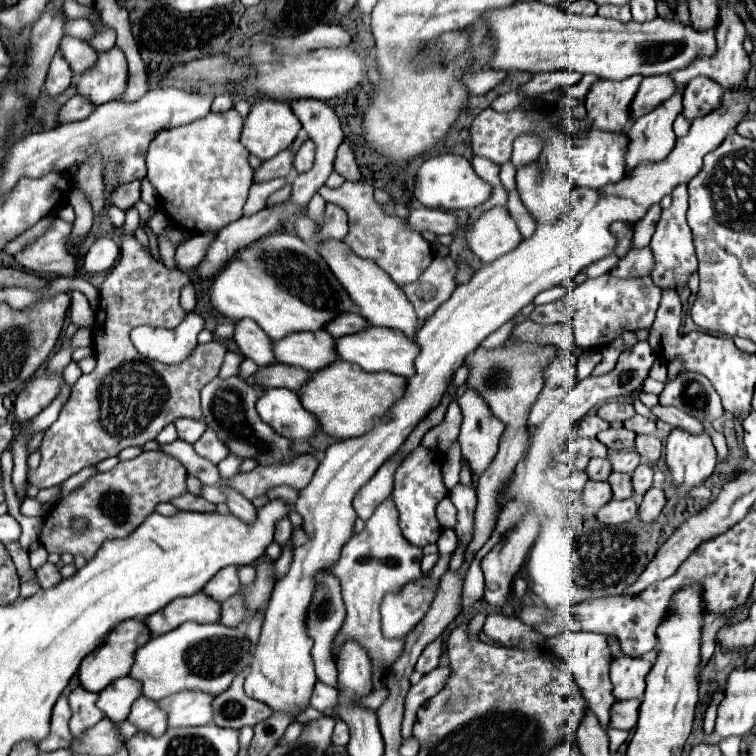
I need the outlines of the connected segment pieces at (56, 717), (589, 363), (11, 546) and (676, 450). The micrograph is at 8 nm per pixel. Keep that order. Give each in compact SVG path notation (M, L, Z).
M59 696L59 700L53 706L51 714L51 732L45 740L39 742L41 750L57 750L57 748L69 748L73 742L73 736L69 732L69 718L71 710L65 696Z
M583 354L577 362L577 380L587 378L593 372L593 368L599 364L599 360L601 360L601 354Z
M5 542L5 550L9 552L11 560L15 562L20 578L23 578L23 580L36 578L35 571L31 568L29 560L27 560L27 554L25 554L23 548L19 546L19 542Z
M671 430L665 444L665 462L675 490L687 496L713 474L717 454L709 436L691 436L683 430Z

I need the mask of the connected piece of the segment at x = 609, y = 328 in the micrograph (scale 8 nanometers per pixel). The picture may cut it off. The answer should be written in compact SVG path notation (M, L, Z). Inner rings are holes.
M605 274L599 278L587 278L561 300L535 306L529 318L537 324L573 324L579 348L601 348L624 331L649 330L662 293L663 290L654 284L650 276L619 280Z

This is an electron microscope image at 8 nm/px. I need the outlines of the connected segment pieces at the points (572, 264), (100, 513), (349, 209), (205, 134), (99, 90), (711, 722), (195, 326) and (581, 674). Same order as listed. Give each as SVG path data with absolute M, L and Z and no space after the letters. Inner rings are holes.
M743 88L743 92L733 94L725 92L723 106L699 120L693 120L689 134L677 140L667 160L661 160L659 164L643 164L643 168L637 168L631 172L631 176L625 176L619 184L611 184L611 188L605 188L603 192L573 188L569 198L569 214L563 216L559 224L539 224L535 234L523 240L519 248L501 256L495 260L495 264L481 266L471 282L457 286L451 298L443 302L437 312L419 328L415 336L419 346L419 356L415 358L415 376L407 378L405 394L389 408L387 418L379 420L369 432L359 438L347 438L331 444L309 486L299 492L295 512L303 518L301 528L307 534L307 542L299 548L293 548L293 560L287 574L275 580L269 604L265 608L251 672L245 680L247 696L269 704L273 710L289 710L293 716L309 706L317 676L315 664L311 660L313 640L307 632L307 610L317 586L317 574L329 572L329 568L335 566L343 544L353 534L353 522L357 516L351 502L355 492L375 476L385 460L389 460L405 442L409 432L439 404L441 396L449 388L451 376L463 364L469 352L473 352L491 332L517 316L523 306L531 304L541 290L553 288L565 280L573 280L581 268L611 254L615 238L609 232L609 224L615 220L637 222L651 204L661 202L661 198L671 194L677 184L691 180L701 170L703 156L715 150L741 122L749 102L751 88Z
M143 452L133 460L119 462L113 470L93 476L83 488L63 498L45 518L39 542L47 552L83 554L87 560L95 556L99 546L109 538L127 538L155 510L159 502L169 502L187 492L187 470L165 452ZM71 518L85 518L89 528L77 536L71 532Z
M359 182L359 184L343 184L339 188L319 188L319 194L343 208L349 214L349 232L343 238L343 242L361 258L373 260L381 270L385 270L391 280L397 286L405 286L415 282L425 270L427 266L435 260L435 250L433 246L423 240L423 236L419 232L415 232L405 218L399 216L391 216L387 212L383 212L383 208L375 202L373 198L373 186L367 182Z
M231 108L223 114L211 112L205 118L199 118L185 126L161 130L149 144L147 180L159 192L161 206L175 226L193 234L205 232L205 230L217 232L225 228L227 224L231 224L233 220L239 220L243 216L247 192L253 184L253 168L249 166L249 152L239 142L241 126L243 126L243 118L237 114L235 108Z
M115 46L109 52L99 52L99 64L95 64L91 72L83 72L77 84L77 94L93 106L121 100L127 88L127 78L127 60Z
M717 690L717 692L713 694L713 702L711 702L711 706L709 706L707 714L705 714L705 722L703 722L705 734L713 734L713 730L715 730L715 716L717 716L715 708L717 708L717 704L719 704L719 696L723 696L721 690Z
M191 312L173 330L137 326L131 332L131 342L145 358L159 360L163 364L179 364L191 354L191 348L195 348L197 344L197 334L203 328L203 316Z
M561 632L553 638L547 638L545 644L551 650L557 650L559 656L563 656L563 660L569 666L569 672L573 674L573 678L581 690L587 710L593 712L597 716L601 728L607 730L609 718L611 718L611 706L617 702L611 692L611 680L609 680L609 666L611 666L609 654L611 652L607 648L607 636L595 634L595 632Z

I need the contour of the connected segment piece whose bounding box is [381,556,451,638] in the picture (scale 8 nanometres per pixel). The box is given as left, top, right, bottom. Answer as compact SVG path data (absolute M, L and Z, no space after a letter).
M441 556L429 576L419 582L405 584L397 594L387 594L381 602L381 630L387 638L405 638L411 628L423 618L427 612L427 604L431 604L431 596L435 596L435 584L439 576L447 572L451 556Z

